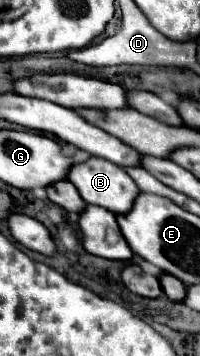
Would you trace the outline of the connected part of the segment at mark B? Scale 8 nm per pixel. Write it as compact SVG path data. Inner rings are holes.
M95 156L87 158L85 162L75 162L67 172L67 180L77 188L83 202L101 206L115 214L123 214L125 210L129 210L131 202L135 200L135 194L139 192L135 182L125 174L125 170L121 166L115 166L113 162L107 162L107 160L95 158Z

